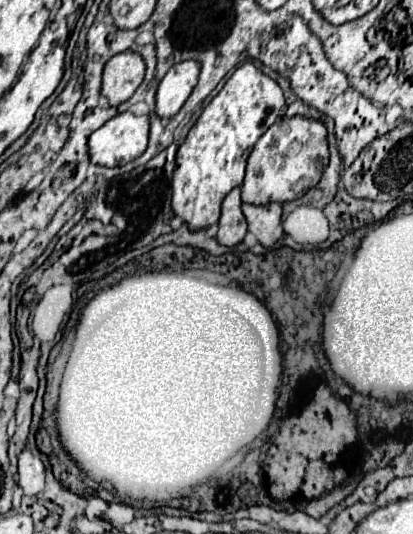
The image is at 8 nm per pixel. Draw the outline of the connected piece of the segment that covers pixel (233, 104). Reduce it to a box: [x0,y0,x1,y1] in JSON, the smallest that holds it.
[172,62,284,230]

